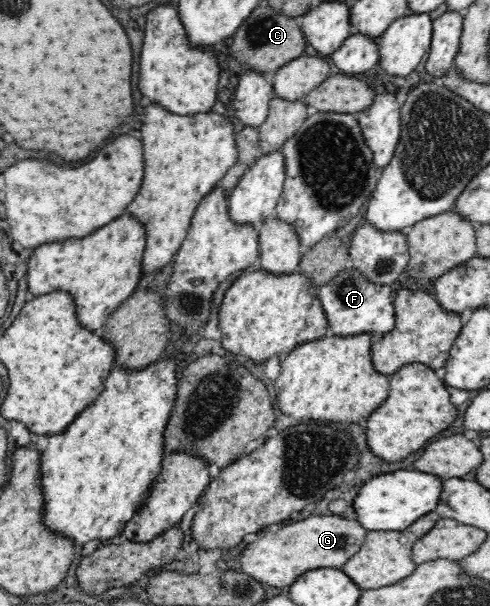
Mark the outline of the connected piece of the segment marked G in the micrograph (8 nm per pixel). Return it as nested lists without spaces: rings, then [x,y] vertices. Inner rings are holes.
[[[311,514],[298,521],[300,523],[282,525],[273,535],[262,529],[263,537],[248,544],[241,553],[239,557],[241,570],[257,582],[288,589],[296,581],[296,577],[306,571],[342,568],[342,565],[362,547],[368,533],[368,530],[364,529],[358,521],[346,521],[346,519],[340,519],[340,516]],[[292,525],[300,525],[300,531],[292,529]],[[292,533],[294,533],[294,539],[292,539]]]

